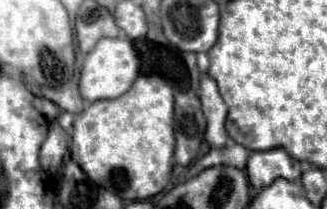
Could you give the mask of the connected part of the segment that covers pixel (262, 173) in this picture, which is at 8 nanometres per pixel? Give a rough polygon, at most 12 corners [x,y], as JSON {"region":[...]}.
{"region":[[283,148],[251,152],[247,176],[255,188],[275,178],[297,180],[301,162]]}

